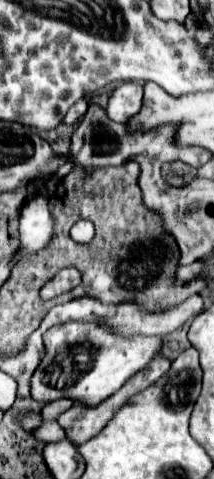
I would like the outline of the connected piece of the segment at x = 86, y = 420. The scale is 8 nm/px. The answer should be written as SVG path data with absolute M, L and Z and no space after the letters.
M132 376L116 394L102 400L96 406L88 406L84 402L76 402L70 410L58 416L58 424L66 430L66 438L74 444L84 444L92 438L92 432L100 432L136 392L156 384L160 376Z

